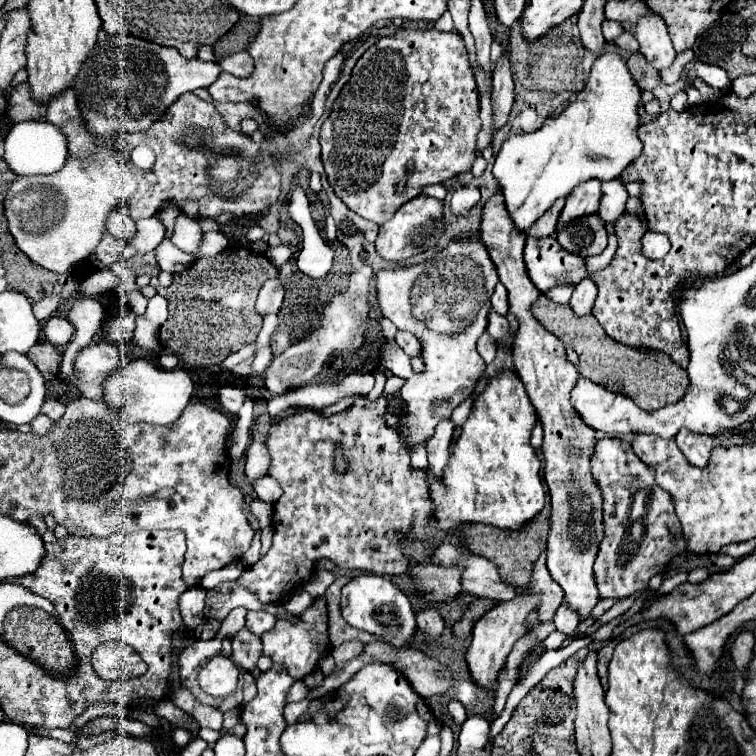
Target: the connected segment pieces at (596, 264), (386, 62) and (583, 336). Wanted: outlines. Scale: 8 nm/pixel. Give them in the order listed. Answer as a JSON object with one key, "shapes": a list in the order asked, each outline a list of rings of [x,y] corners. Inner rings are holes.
{"shapes":[[[[616,234],[608,235],[608,243],[609,245],[603,251],[602,254],[597,256],[592,256],[589,258],[584,258],[587,270],[594,272],[597,270],[601,270],[609,265],[618,248],[618,241]]],[[[397,30],[395,36],[387,36],[381,38],[375,46],[371,46],[361,60],[355,64],[353,68],[353,76],[349,78],[349,82],[343,86],[339,98],[333,104],[333,112],[331,116],[323,122],[321,126],[321,136],[319,136],[319,144],[321,144],[321,160],[325,166],[325,174],[327,180],[331,184],[331,188],[335,190],[335,194],[349,206],[349,210],[357,212],[359,216],[377,222],[379,226],[385,224],[395,212],[397,208],[401,208],[405,202],[409,202],[411,198],[419,196],[419,192],[429,186],[429,184],[441,184],[461,172],[471,170],[471,164],[475,160],[475,136],[481,128],[481,120],[479,120],[479,96],[477,96],[477,84],[475,84],[475,76],[471,70],[471,64],[467,60],[467,50],[465,44],[461,40],[461,36],[457,32],[439,32],[439,30]],[[407,160],[415,160],[415,172],[405,180],[405,190],[397,192],[397,184],[403,182],[405,178],[405,162]]],[[[539,296],[531,306],[533,316],[555,334],[565,346],[571,346],[579,354],[579,374],[593,380],[599,386],[605,386],[611,392],[629,396],[639,408],[655,412],[667,404],[679,402],[689,386],[689,376],[683,368],[671,362],[669,356],[657,352],[643,352],[625,344],[611,340],[593,314],[577,318],[567,304],[555,304],[545,296]]]]}

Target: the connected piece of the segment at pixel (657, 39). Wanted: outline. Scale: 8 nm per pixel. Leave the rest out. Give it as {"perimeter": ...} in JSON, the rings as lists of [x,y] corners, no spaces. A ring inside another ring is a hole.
{"perimeter":[[[651,10],[647,16],[639,18],[639,22],[627,26],[627,30],[639,42],[639,52],[645,56],[645,60],[653,68],[657,68],[657,70],[669,68],[673,64],[677,52],[671,44],[665,20]]]}

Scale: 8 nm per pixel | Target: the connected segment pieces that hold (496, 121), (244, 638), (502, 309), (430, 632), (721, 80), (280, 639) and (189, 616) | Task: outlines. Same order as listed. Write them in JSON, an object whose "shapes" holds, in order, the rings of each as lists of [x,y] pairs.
{"shapes":[[[[503,54],[499,64],[493,70],[493,130],[491,134],[495,134],[497,130],[501,130],[507,120],[509,120],[509,112],[513,108],[515,102],[515,92],[513,92],[515,84],[513,84],[513,76],[511,76],[511,66],[507,56]]],[[[247,628],[239,630],[233,638],[233,662],[237,662],[239,666],[243,666],[247,672],[253,670],[257,666],[257,660],[261,656],[261,650],[249,650],[249,632]]],[[[501,282],[497,284],[497,288],[495,288],[493,296],[491,296],[491,306],[493,306],[493,310],[495,310],[495,312],[499,312],[501,316],[505,316],[505,314],[507,314],[507,310],[509,310],[507,290],[505,290],[505,286],[503,286]]],[[[423,608],[419,614],[417,614],[417,626],[423,634],[427,636],[441,636],[443,634],[443,618],[439,616],[437,608]]],[[[697,62],[697,76],[709,84],[715,90],[725,90],[729,84],[727,72],[715,64],[705,64],[705,62]]],[[[317,598],[317,602],[297,616],[295,620],[277,620],[275,628],[261,636],[263,640],[263,654],[269,656],[273,662],[281,662],[287,666],[295,680],[307,676],[317,662],[329,652],[329,638],[327,638],[327,604],[325,598]]],[[[193,586],[187,592],[183,592],[179,596],[179,608],[181,608],[181,616],[185,626],[195,628],[203,622],[203,608],[205,608],[205,588]]]]}

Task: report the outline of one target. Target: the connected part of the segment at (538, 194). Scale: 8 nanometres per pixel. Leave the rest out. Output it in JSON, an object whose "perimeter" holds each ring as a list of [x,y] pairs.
{"perimeter":[[[605,52],[595,60],[585,88],[577,94],[575,102],[569,104],[569,108],[565,108],[555,118],[547,118],[539,130],[531,134],[513,134],[503,142],[495,158],[493,174],[499,180],[499,186],[505,196],[505,208],[519,232],[531,228],[531,224],[535,224],[535,220],[557,198],[569,196],[577,184],[587,182],[591,178],[597,178],[601,182],[619,178],[619,172],[623,172],[627,164],[631,164],[641,154],[641,142],[637,136],[639,102],[641,102],[641,90],[631,78],[627,70],[627,62],[617,52]]]}

